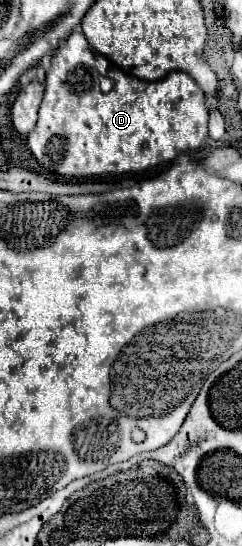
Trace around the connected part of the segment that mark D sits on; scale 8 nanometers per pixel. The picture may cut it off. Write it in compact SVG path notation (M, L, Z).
M72 32L56 50L56 54L52 56L52 66L46 72L46 92L44 92L44 100L40 104L40 112L38 112L38 124L36 128L28 134L26 144L30 148L30 152L34 154L34 158L38 160L38 164L54 174L66 176L66 178L92 178L92 176L106 176L106 174L128 174L128 172L144 172L148 168L154 168L158 164L164 162L172 162L178 154L182 152L198 152L202 148L204 138L208 136L208 108L206 108L206 98L202 88L186 74L186 72L170 72L166 78L158 80L158 82L142 82L126 72L122 72L120 68L116 68L110 60L106 60L104 56L100 56L98 52L94 52L90 48L90 44L86 42L82 32Z

